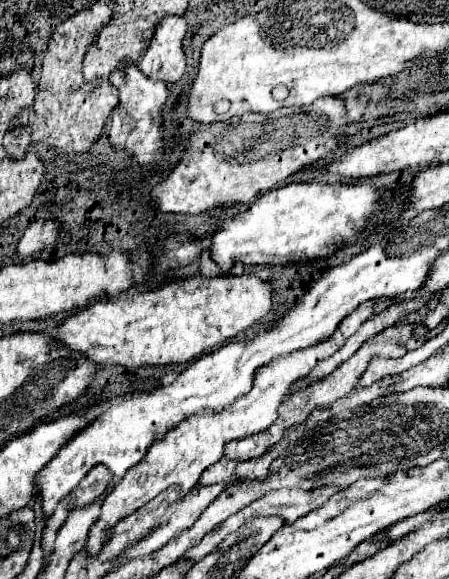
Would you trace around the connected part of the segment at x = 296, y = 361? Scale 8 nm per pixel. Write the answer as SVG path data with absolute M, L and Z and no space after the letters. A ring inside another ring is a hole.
M371 301L367 305L361 305L349 317L345 317L343 323L339 325L339 329L321 345L293 351L289 355L273 359L269 365L265 365L263 369L257 371L253 389L247 395L237 397L237 401L233 401L233 405L229 405L217 413L205 413L205 417L191 417L189 421L185 421L185 425L177 425L177 429L171 429L165 437L161 437L161 441L157 441L157 445L153 445L153 449L149 449L149 453L137 465L133 465L133 469L129 469L127 475L107 495L107 499L101 507L101 517L93 525L87 545L85 545L89 555L93 557L101 551L111 527L121 517L127 517L141 505L149 503L161 491L169 489L171 485L181 485L181 493L187 493L193 485L197 485L201 473L209 465L217 463L223 457L223 445L227 441L243 439L253 433L261 433L269 425L273 425L273 421L277 419L277 407L291 395L297 381L303 379L311 369L315 369L319 361L329 359L361 327L363 321L373 317L375 307L377 307L377 303L371 303Z

